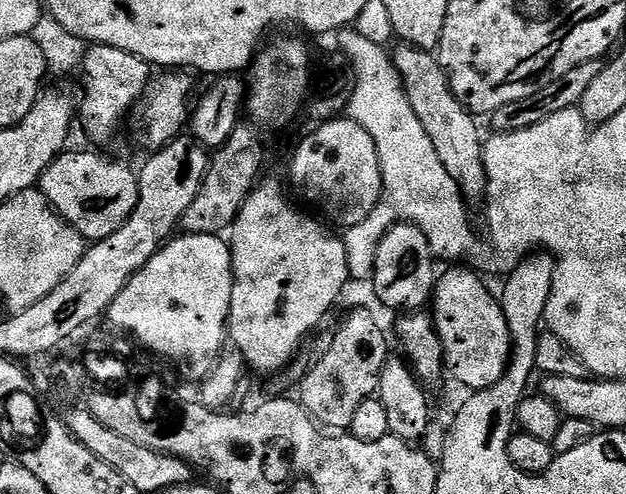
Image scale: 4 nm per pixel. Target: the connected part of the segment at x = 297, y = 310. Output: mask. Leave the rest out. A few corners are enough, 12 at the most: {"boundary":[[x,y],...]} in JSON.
{"boundary":[[265,177],[230,227],[227,337],[260,374],[350,282],[344,239]]}

